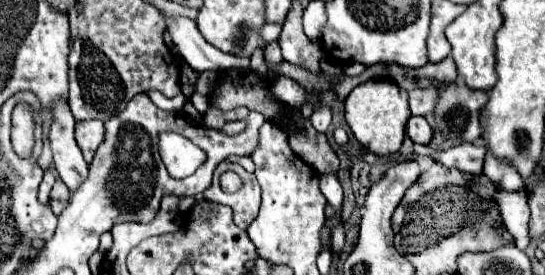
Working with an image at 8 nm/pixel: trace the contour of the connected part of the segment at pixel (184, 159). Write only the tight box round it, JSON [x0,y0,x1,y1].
[159,133,207,179]

